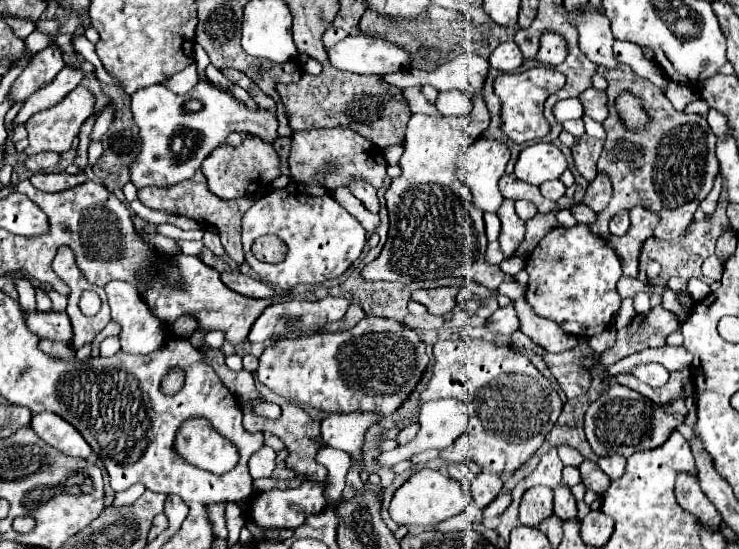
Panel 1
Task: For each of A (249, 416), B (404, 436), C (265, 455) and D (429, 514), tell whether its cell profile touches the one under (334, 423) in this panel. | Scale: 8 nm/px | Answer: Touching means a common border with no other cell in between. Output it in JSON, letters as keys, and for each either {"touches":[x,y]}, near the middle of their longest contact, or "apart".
{"A":{"touches":[321,434]},"B":"apart","C":"apart","D":"apart"}

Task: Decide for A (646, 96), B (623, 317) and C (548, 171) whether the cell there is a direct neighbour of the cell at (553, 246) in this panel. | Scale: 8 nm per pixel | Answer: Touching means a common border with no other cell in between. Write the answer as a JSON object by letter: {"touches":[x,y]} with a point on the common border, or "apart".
{"A":{"touches":[595,233]},"B":{"touches":[617,311]},"C":"apart"}

